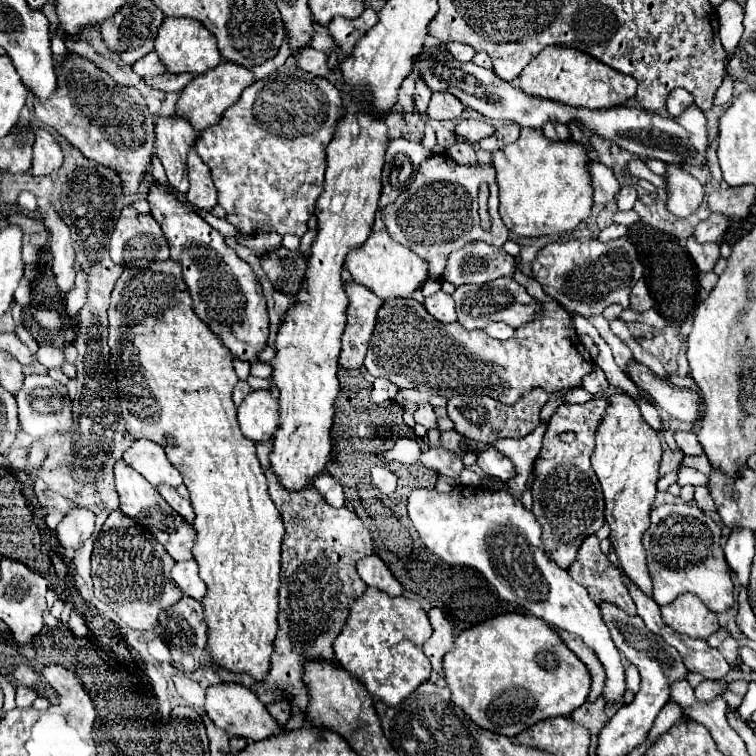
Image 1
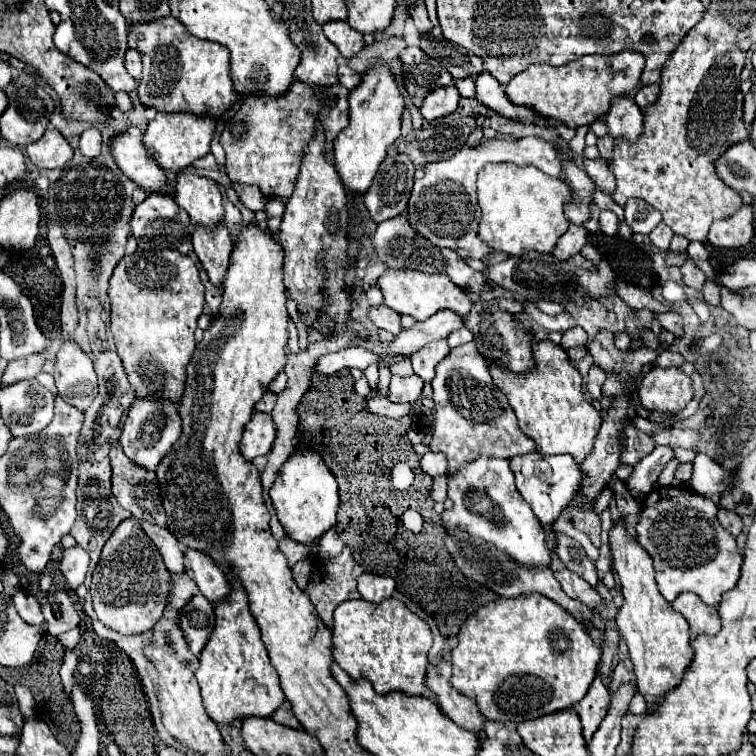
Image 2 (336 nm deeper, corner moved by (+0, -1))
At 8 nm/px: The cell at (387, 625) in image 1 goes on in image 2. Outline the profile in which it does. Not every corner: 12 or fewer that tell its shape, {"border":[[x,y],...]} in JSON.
{"border":[[344,601],[334,661],[378,693],[428,695],[432,631],[402,601]]}

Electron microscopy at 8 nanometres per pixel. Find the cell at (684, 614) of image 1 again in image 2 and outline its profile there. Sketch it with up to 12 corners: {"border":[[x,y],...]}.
{"border":[[682,593],[672,607],[690,623],[690,637],[716,635],[718,607],[696,593]]}

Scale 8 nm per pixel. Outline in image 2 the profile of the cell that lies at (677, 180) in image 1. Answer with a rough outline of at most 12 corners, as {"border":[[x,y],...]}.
{"border":[[614,97],[606,113],[610,137],[636,141],[642,111],[632,97]]}

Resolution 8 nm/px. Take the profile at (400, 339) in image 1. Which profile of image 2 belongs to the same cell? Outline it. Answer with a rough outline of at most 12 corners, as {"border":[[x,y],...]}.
{"border":[[534,343],[536,371],[490,365],[540,455],[580,465],[602,425],[562,347]]}

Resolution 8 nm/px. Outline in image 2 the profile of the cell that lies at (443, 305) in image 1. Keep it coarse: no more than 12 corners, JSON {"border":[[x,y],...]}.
{"border":[[446,339],[424,345],[410,357],[414,373],[432,381],[450,347]]}

